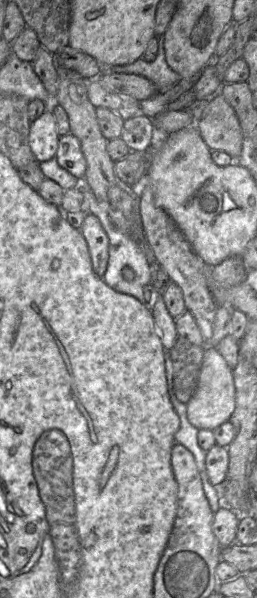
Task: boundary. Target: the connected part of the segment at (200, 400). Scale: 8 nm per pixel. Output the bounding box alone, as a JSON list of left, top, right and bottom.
[187,346,235,430]

